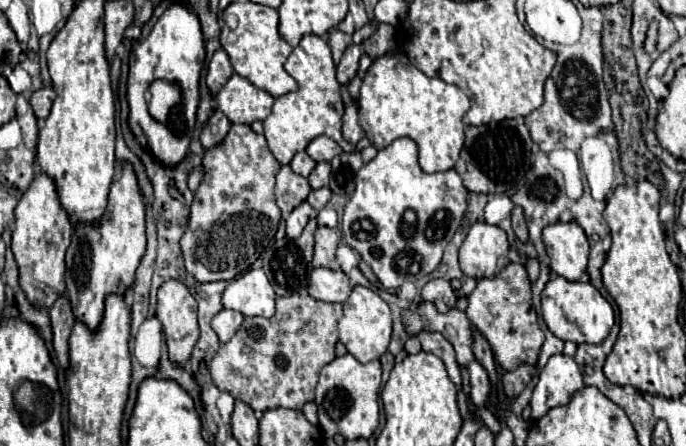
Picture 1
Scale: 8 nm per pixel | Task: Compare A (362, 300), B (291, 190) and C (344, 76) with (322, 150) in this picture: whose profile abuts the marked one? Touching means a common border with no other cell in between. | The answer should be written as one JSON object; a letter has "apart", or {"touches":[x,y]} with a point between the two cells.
{"A":"apart","B":"apart","C":"apart"}

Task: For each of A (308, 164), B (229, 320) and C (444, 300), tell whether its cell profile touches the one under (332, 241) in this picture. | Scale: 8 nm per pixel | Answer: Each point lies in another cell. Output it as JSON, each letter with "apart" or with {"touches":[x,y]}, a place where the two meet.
{"A":"apart","B":"apart","C":"apart"}

